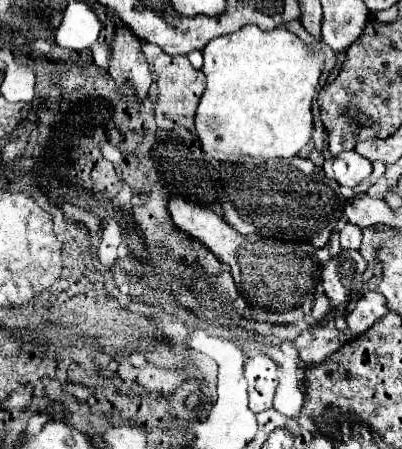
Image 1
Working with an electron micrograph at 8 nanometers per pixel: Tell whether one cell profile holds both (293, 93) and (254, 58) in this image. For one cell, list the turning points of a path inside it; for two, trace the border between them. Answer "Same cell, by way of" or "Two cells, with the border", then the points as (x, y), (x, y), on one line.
Same cell, by way of (276, 74)

